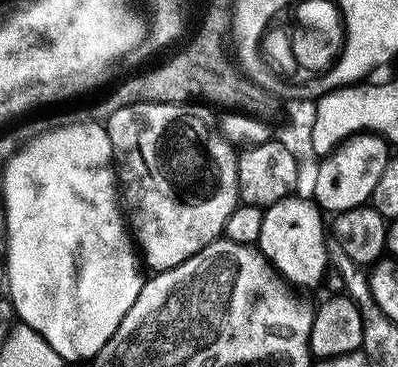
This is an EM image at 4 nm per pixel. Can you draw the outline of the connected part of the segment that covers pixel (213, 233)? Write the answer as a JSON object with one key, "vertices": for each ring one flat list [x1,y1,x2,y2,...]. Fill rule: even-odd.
{"vertices":[[133,103,127,107,115,106,115,111,111,113,110,120,105,120,104,126,114,154,113,166,116,168,116,179,120,184,120,203,124,208,124,219,128,224,128,230,140,252,140,259,151,272,157,273,167,271,200,253,209,243,215,243,216,240,223,238,228,217,240,205,238,197,238,155,232,144,222,135,219,130,219,120,215,112,206,105,187,105,184,103]]}

